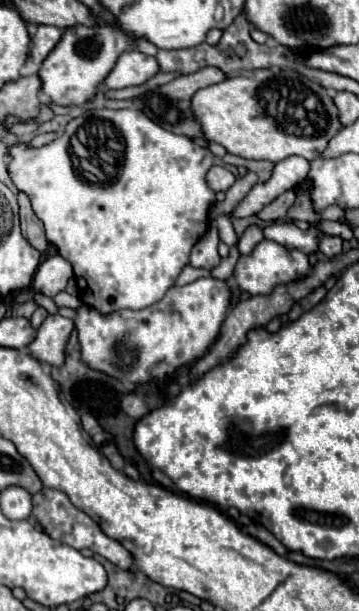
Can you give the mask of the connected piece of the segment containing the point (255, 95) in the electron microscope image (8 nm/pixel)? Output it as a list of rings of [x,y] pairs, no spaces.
[[[291,68],[279,72],[257,70],[255,78],[237,76],[203,88],[193,96],[193,112],[197,112],[207,140],[221,144],[229,154],[271,162],[289,156],[313,160],[325,152],[329,140],[343,128],[339,110],[327,90]]]

